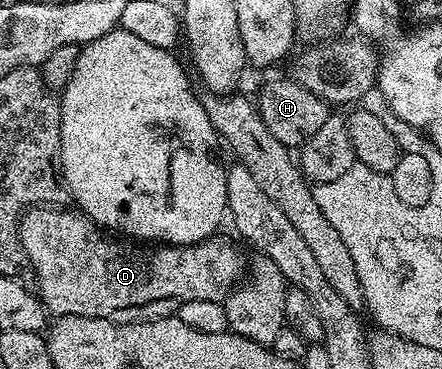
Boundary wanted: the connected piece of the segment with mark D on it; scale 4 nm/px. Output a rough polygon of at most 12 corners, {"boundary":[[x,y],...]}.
{"boundary":[[37,205],[20,244],[53,316],[138,323],[227,299],[245,274],[217,233],[109,237]]}

